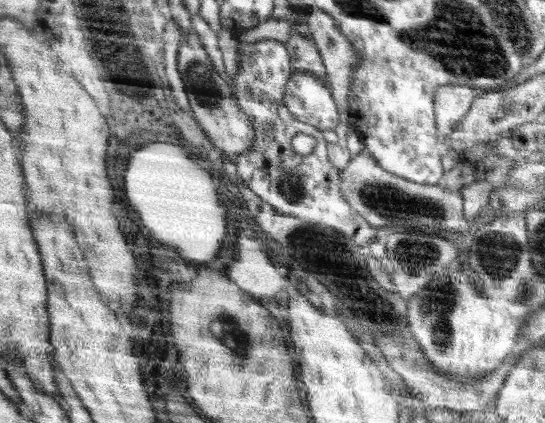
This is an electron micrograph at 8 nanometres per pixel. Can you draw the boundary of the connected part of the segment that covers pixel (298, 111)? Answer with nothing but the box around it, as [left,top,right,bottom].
[285,72,339,131]

